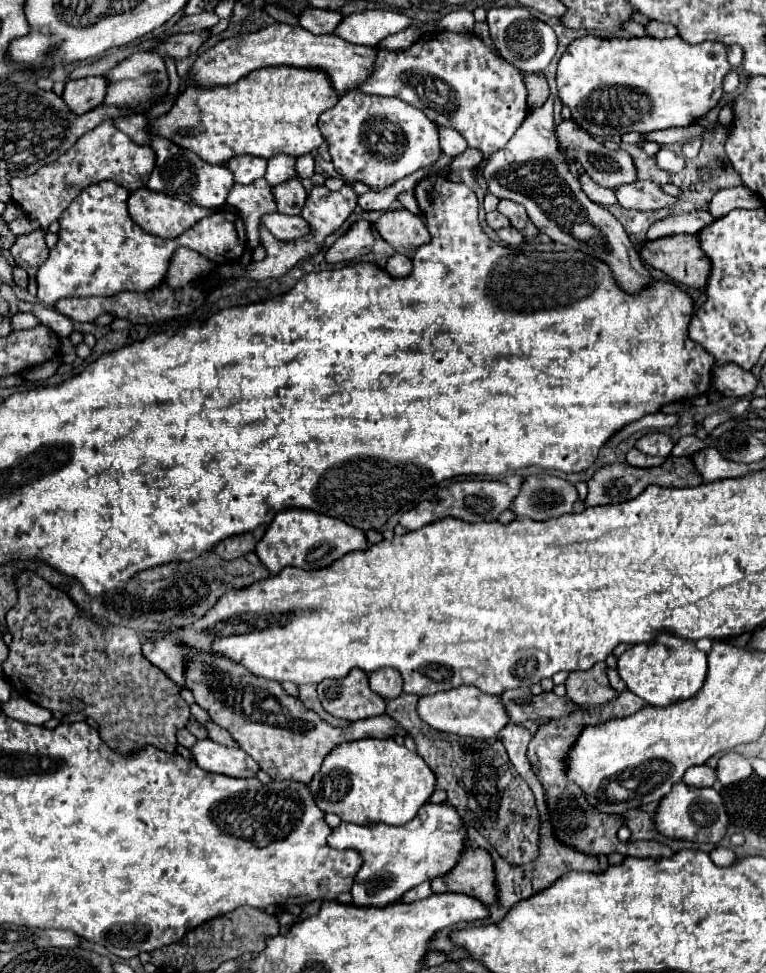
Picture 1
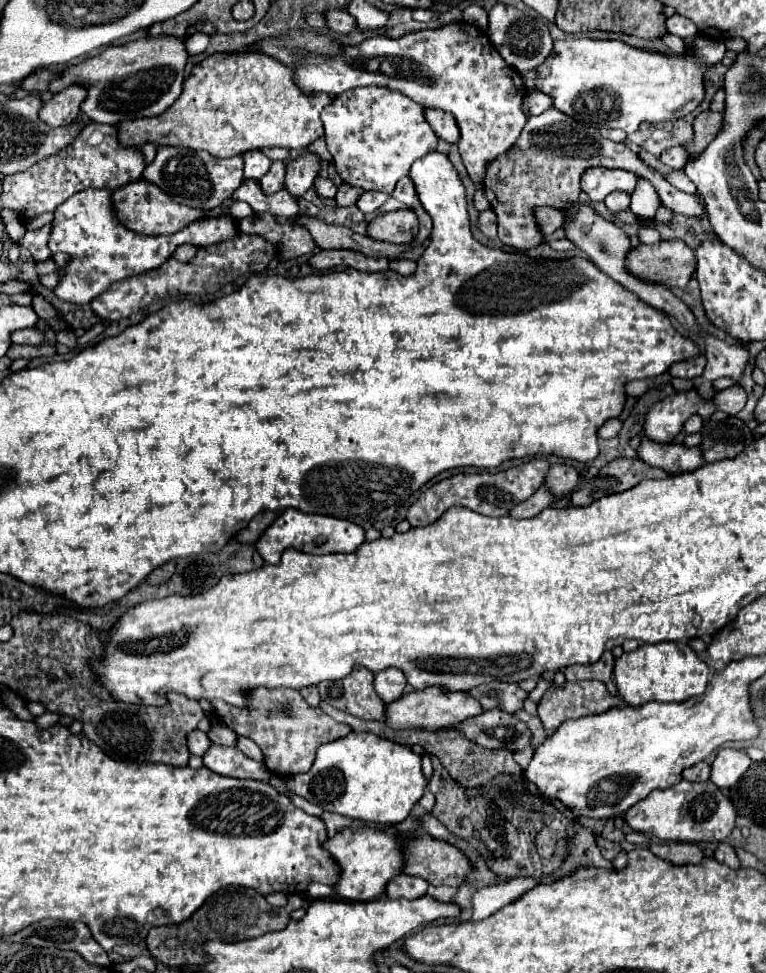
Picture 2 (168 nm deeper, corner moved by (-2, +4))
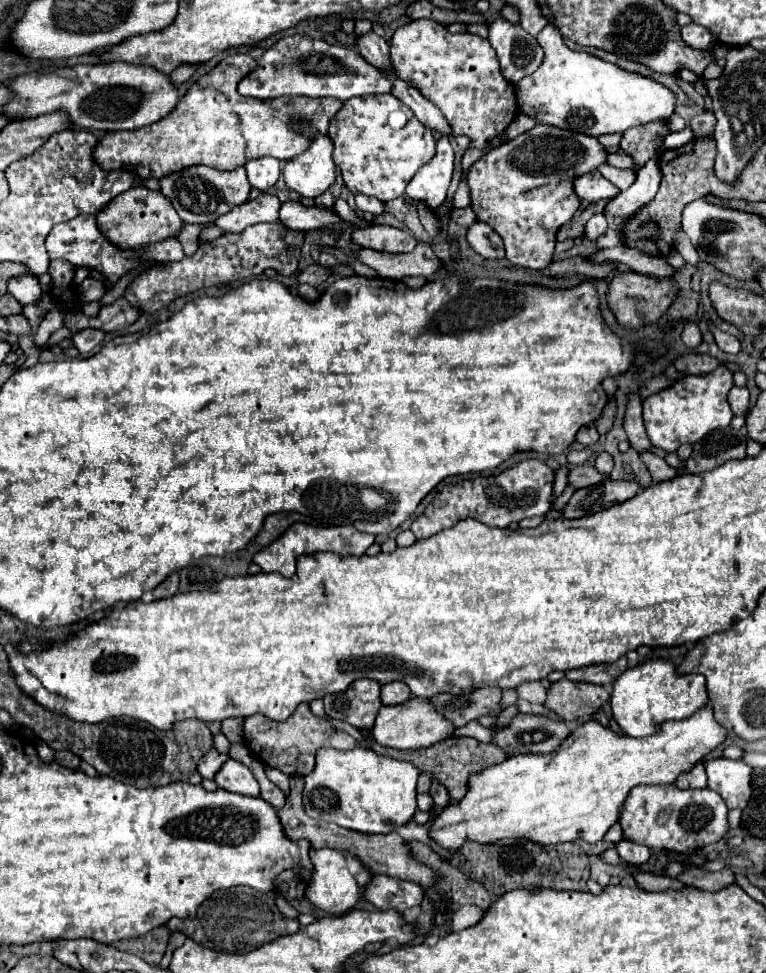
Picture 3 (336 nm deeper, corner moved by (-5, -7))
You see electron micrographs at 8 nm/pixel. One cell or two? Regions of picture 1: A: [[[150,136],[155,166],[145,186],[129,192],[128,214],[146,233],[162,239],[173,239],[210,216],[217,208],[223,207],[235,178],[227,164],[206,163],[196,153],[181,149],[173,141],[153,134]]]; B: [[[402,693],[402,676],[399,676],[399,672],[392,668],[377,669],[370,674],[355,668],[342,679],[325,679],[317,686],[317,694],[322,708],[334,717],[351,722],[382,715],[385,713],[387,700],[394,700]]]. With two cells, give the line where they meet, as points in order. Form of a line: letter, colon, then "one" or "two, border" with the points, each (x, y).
A: two, border (144, 186), (163, 192), (174, 199), (214, 210)
B: two, border (369, 674), (369, 687), (386, 700)

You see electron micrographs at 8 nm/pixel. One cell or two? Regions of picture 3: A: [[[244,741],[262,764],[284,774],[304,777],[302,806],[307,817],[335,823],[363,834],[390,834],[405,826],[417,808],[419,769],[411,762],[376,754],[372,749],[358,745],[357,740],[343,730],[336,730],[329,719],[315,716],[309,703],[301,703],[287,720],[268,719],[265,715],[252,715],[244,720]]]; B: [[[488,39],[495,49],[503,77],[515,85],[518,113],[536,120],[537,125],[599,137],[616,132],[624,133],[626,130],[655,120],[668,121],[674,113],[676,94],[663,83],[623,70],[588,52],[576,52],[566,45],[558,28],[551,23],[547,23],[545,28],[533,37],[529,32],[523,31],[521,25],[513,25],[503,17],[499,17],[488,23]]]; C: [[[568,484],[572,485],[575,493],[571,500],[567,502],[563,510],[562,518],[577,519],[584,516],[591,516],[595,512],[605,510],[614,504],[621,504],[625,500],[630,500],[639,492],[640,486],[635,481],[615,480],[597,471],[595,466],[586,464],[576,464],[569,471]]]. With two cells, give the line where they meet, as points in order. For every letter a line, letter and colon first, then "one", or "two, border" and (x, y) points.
A: two, border (358, 745), (351, 749), (322, 747), (315, 754), (313, 767), (303, 776)
B: two, border (536, 37), (535, 39), (542, 50), (543, 58), (534, 72), (522, 77), (514, 84)
C: two, border (607, 478), (603, 478), (594, 485), (575, 490)

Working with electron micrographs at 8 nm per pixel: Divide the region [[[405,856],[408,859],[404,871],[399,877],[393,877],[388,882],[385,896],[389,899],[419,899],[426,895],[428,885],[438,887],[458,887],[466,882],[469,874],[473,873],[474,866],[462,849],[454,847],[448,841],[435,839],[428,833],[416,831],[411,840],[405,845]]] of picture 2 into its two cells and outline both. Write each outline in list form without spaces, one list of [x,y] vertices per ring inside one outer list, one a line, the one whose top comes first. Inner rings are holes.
[[[420,830],[416,831],[411,840],[408,840],[406,843],[405,856],[408,859],[408,863],[406,863],[403,873],[421,877],[429,885],[436,887],[439,885],[449,885],[459,888],[459,886],[466,882],[466,878],[474,870],[473,863],[471,863],[471,860],[469,860],[467,854],[462,849],[454,847],[448,841],[435,839],[428,835],[428,833],[421,832]]]
[[[401,873],[388,882],[385,896],[389,899],[419,899],[426,895],[429,883],[421,877]]]

